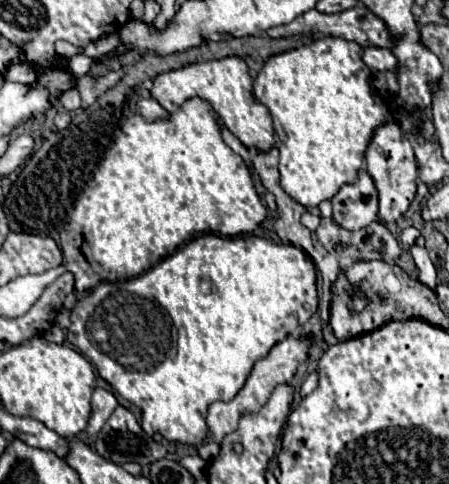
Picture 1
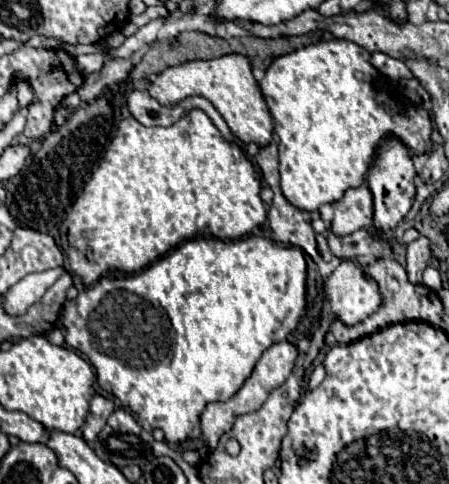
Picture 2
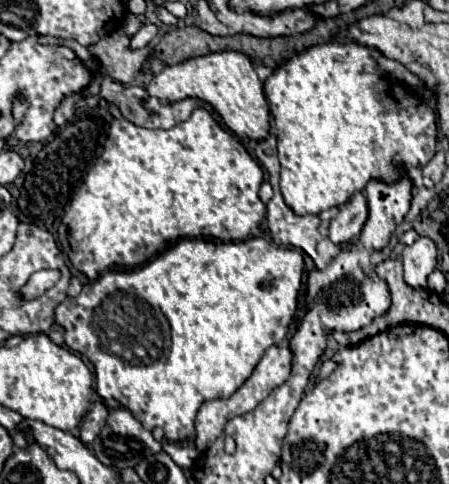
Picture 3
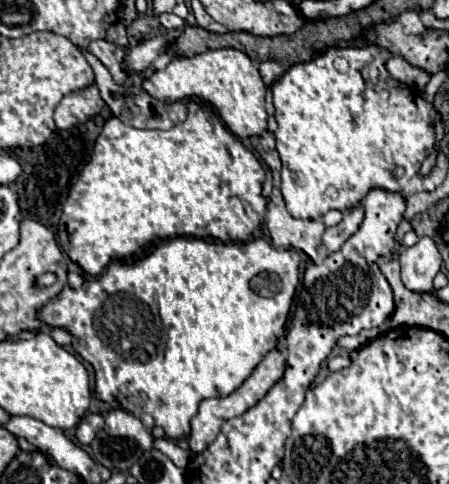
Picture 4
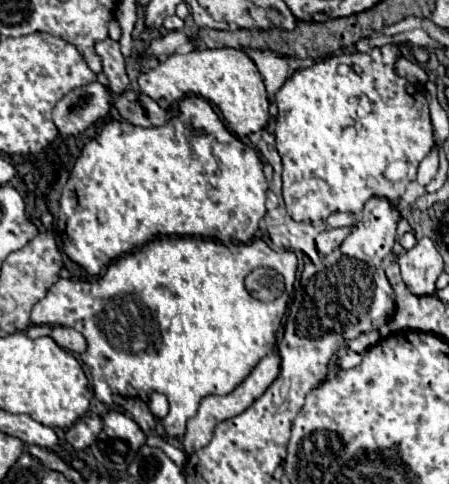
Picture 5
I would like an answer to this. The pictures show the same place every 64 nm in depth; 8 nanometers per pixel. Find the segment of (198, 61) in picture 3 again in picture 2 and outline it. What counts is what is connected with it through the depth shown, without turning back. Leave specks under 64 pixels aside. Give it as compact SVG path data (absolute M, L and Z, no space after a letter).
M226 54L212 60L192 60L174 68L166 68L154 78L148 90L150 96L164 106L178 104L186 96L204 96L222 114L232 134L244 144L254 142L258 146L266 146L272 140L272 116L252 74L252 66L242 54Z

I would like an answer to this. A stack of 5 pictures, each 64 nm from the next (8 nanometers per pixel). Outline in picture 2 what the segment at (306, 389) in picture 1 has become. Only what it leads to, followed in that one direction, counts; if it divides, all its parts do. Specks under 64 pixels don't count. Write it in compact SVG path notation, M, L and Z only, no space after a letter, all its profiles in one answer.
M323 364L318 365L309 377L309 381L307 383L307 391L310 392L314 388L317 388L321 384L322 380L324 380L325 376L326 370Z

